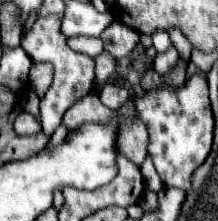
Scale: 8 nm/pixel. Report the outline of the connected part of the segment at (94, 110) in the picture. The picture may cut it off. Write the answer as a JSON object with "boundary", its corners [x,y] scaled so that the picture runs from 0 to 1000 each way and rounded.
{"boundary":[[[394,430],[335,484],[307,493],[289,529],[289,566],[307,584],[353,584],[372,557],[417,557],[417,548],[472,557],[509,520],[528,529],[528,502],[477,480],[445,430]]]}

